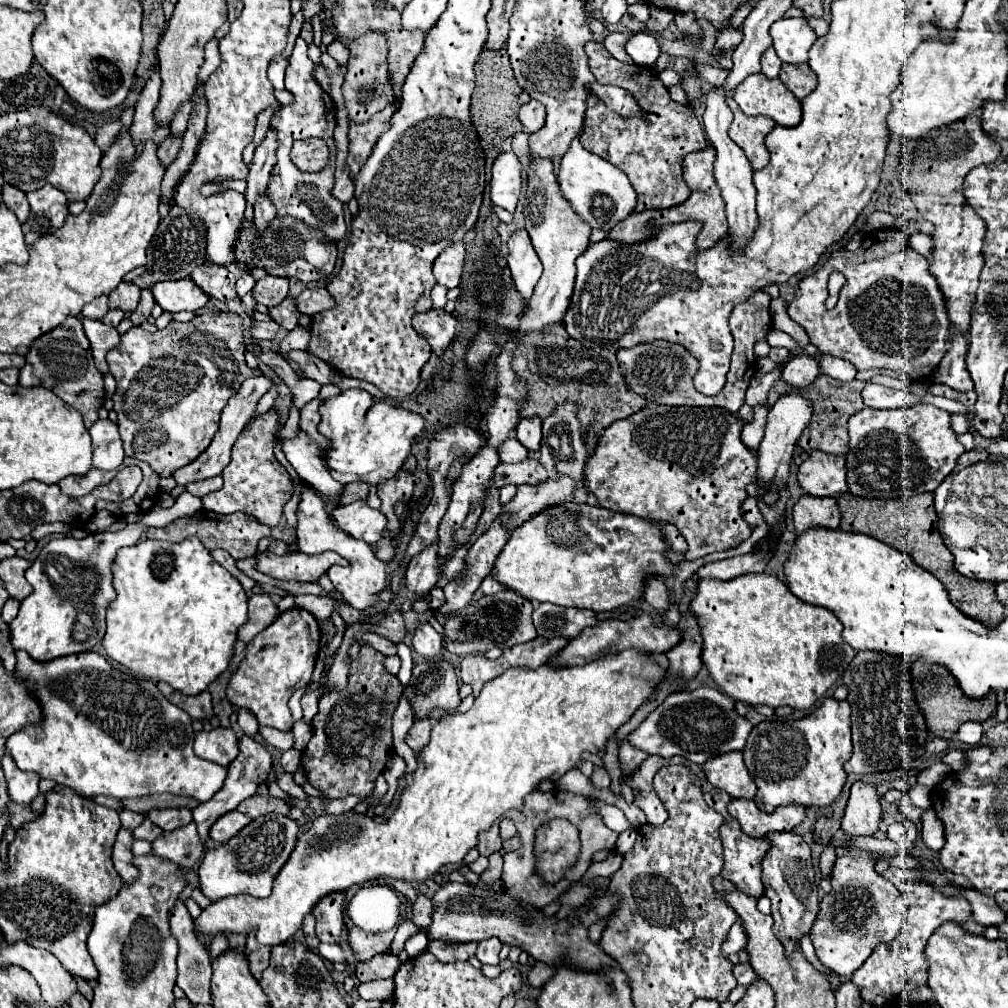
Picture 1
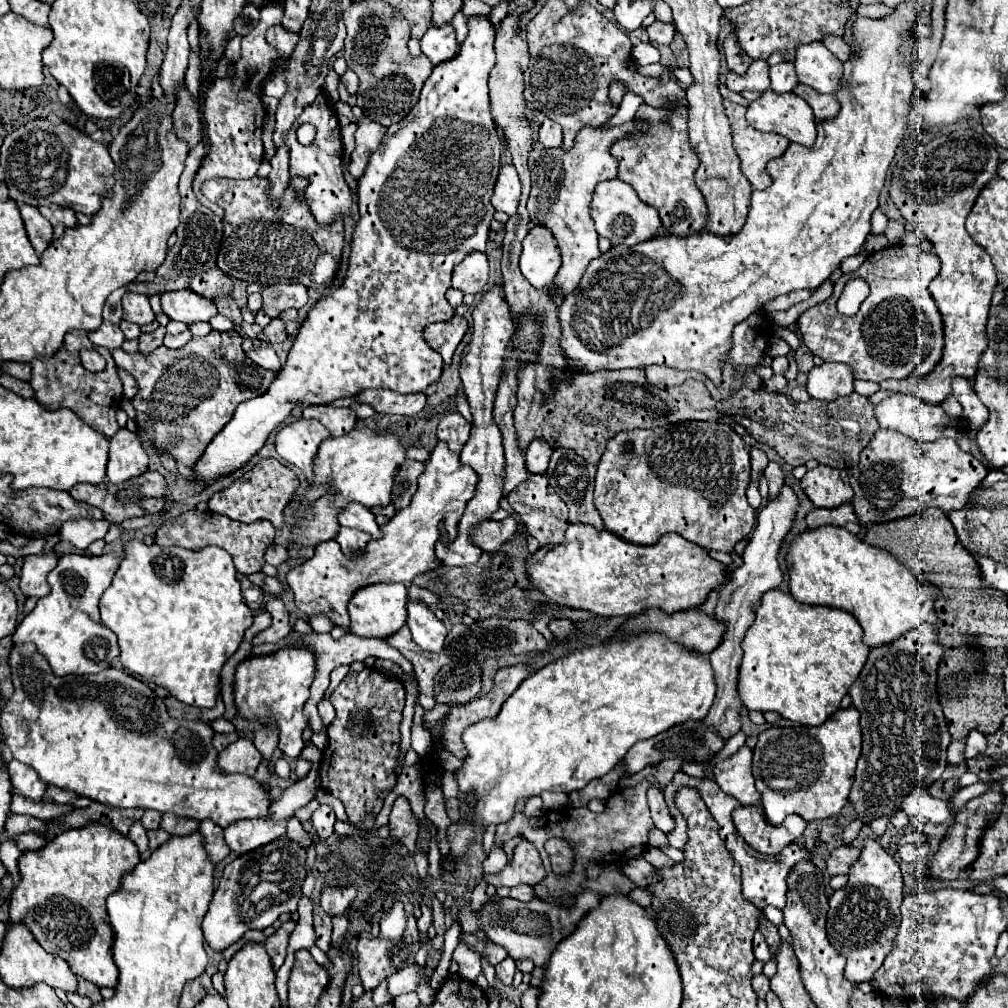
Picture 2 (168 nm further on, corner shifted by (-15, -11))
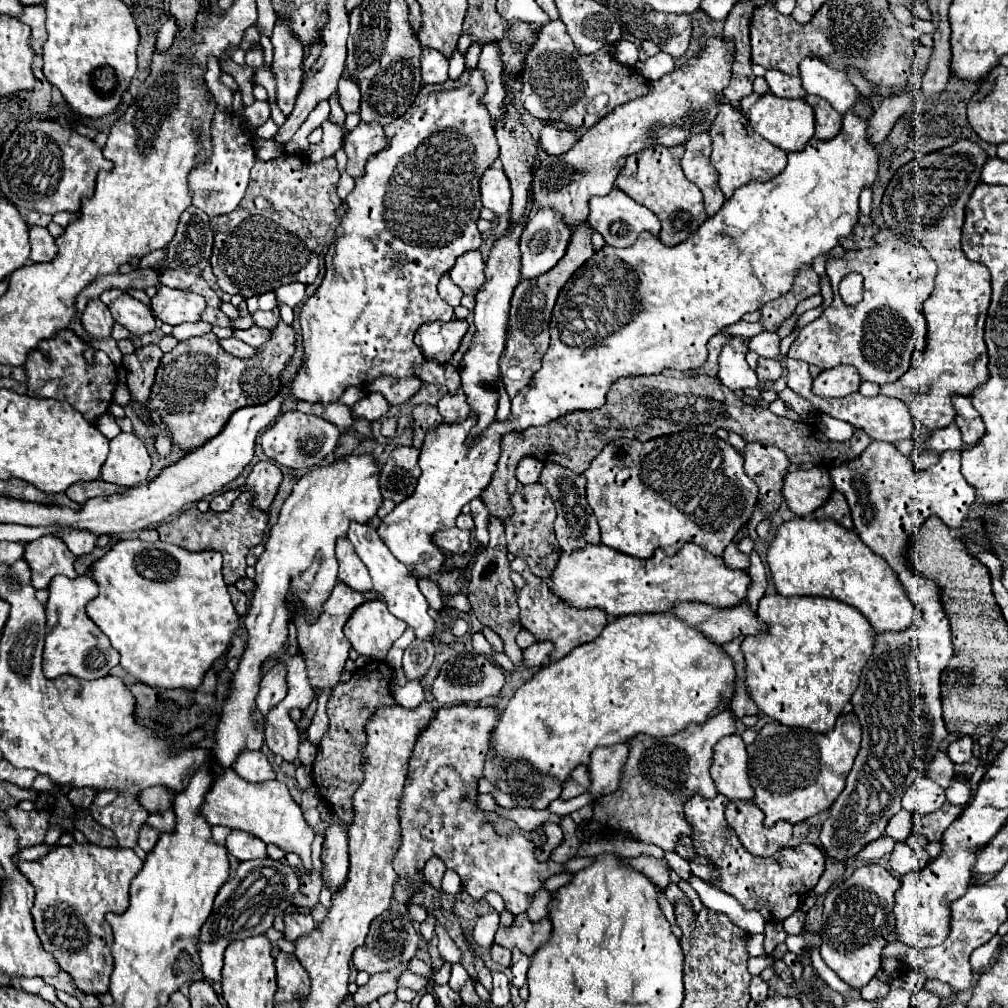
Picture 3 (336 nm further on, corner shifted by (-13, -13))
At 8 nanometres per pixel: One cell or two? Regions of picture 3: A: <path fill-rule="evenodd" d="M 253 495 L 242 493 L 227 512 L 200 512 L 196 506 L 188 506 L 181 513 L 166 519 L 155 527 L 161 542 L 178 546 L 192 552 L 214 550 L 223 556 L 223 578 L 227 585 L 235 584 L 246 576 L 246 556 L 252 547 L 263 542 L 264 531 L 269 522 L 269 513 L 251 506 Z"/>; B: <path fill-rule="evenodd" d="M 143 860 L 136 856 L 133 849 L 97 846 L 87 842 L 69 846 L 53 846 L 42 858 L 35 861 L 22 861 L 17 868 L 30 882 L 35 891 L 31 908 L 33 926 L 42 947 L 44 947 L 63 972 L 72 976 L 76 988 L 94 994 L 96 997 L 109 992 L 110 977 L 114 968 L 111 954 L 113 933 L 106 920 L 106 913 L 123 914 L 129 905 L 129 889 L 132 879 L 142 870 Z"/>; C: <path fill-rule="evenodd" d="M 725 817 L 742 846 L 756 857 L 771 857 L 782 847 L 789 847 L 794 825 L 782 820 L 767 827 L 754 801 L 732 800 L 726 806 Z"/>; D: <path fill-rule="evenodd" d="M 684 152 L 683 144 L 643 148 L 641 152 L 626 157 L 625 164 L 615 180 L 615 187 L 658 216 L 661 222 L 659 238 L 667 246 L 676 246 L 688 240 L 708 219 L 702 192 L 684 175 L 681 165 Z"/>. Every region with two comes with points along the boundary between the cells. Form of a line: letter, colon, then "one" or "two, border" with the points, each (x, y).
A: one
B: one
C: one
D: one

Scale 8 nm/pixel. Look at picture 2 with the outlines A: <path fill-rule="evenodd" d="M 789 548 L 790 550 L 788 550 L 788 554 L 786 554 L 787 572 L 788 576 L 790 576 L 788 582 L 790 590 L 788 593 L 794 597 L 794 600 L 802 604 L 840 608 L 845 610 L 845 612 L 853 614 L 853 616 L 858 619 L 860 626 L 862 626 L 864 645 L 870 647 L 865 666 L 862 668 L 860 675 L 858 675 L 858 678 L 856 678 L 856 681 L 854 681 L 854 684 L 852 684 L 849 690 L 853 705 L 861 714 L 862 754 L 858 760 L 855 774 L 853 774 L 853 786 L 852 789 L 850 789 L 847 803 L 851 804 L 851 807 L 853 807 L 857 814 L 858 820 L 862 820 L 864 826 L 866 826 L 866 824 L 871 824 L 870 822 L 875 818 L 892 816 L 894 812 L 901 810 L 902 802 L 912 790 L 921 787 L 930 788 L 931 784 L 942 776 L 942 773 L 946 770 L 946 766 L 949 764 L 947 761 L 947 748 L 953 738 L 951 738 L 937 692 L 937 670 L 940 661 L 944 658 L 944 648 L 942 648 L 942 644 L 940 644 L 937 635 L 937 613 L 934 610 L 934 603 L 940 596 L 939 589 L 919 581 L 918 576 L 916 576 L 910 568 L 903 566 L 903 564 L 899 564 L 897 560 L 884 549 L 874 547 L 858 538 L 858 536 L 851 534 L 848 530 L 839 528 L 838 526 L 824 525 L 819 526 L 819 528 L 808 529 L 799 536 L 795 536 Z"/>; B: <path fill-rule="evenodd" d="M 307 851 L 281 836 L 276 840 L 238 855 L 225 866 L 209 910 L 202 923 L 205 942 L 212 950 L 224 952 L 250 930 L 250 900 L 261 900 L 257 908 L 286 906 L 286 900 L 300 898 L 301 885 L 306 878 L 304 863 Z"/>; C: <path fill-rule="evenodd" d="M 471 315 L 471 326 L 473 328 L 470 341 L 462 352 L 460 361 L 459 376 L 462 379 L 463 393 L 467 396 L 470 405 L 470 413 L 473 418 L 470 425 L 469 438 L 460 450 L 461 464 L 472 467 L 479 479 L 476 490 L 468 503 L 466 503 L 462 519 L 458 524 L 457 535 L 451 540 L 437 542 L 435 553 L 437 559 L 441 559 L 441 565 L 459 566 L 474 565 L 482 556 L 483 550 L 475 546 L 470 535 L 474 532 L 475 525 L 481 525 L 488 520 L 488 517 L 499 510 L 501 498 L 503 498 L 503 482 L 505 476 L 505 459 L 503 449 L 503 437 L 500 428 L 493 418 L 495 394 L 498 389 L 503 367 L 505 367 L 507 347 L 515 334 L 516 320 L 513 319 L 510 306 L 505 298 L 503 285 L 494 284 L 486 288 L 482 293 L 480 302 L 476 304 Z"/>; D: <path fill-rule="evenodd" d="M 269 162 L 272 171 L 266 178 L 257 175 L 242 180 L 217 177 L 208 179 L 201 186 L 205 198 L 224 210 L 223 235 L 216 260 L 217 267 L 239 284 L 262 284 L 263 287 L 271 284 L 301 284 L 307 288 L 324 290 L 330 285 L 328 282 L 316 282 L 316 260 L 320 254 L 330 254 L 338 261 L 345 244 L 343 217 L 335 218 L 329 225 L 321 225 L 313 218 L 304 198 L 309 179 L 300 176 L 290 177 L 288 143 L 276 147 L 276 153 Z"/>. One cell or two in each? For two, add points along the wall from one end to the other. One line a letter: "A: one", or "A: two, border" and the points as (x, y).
A: two, border (935, 624), (919, 624), (895, 640), (887, 644), (876, 645), (870, 649)
B: one
C: one
D: two, border (267, 177), (270, 185), (268, 192), (275, 200), (281, 198), (290, 177)

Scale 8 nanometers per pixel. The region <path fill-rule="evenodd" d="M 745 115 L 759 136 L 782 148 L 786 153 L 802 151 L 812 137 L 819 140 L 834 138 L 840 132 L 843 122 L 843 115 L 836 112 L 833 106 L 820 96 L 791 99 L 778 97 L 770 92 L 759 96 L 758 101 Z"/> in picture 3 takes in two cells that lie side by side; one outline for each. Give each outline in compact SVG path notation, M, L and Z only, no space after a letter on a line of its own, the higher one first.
M770 92L759 96L748 113L745 113L752 129L759 136L782 148L786 153L802 151L815 134L815 115L812 107L802 98L781 98Z
M806 96L803 100L812 107L815 115L815 134L813 137L819 138L819 140L834 138L840 132L843 115L836 112L833 106L820 96Z

